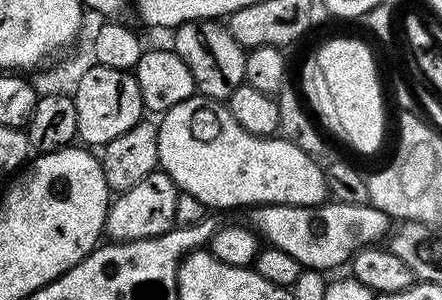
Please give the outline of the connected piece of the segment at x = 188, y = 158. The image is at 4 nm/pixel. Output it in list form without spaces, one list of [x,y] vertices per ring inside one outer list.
[[[194,94],[186,101],[182,101],[182,105],[174,105],[174,109],[163,112],[162,118],[159,120],[158,126],[158,145],[154,149],[155,158],[160,158],[158,163],[159,170],[164,171],[173,179],[180,191],[190,193],[190,197],[198,197],[198,201],[202,201],[205,208],[208,209],[224,209],[220,207],[244,207],[251,208],[253,205],[267,205],[270,203],[289,203],[291,207],[319,207],[321,203],[329,198],[327,177],[325,168],[316,164],[318,163],[313,156],[303,152],[298,145],[283,137],[269,137],[267,135],[255,135],[254,133],[246,133],[246,129],[242,129],[242,125],[238,125],[238,121],[234,121],[234,117],[229,113],[227,106],[223,102],[208,99],[205,95]]]

